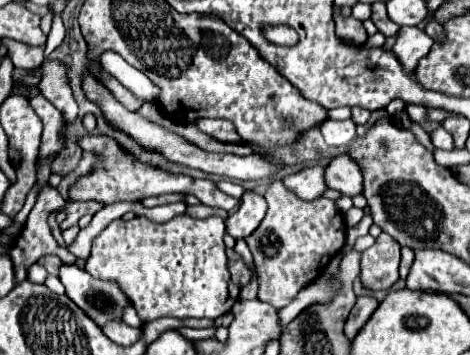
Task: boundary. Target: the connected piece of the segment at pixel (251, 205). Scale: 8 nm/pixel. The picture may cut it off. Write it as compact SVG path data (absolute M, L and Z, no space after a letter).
M248 191L248 193L242 195L238 209L232 215L228 215L226 233L234 239L244 239L260 225L264 215L266 215L264 197Z

